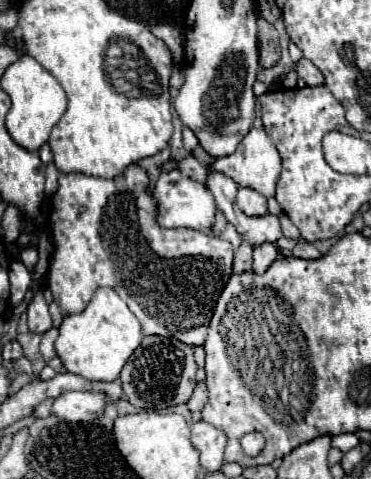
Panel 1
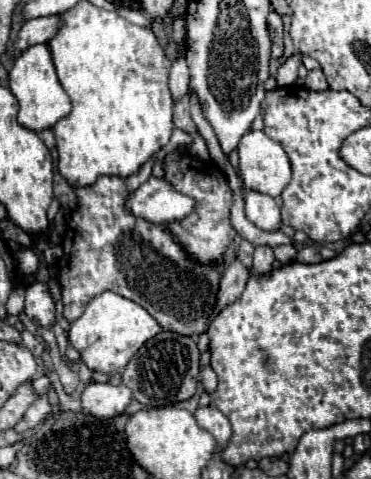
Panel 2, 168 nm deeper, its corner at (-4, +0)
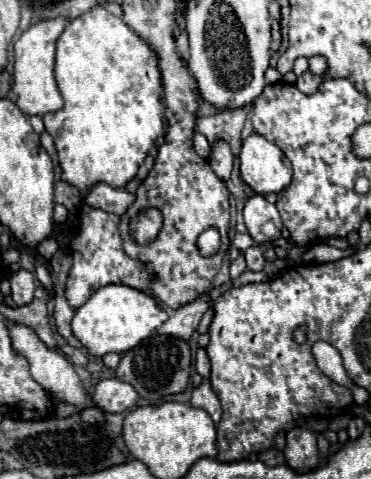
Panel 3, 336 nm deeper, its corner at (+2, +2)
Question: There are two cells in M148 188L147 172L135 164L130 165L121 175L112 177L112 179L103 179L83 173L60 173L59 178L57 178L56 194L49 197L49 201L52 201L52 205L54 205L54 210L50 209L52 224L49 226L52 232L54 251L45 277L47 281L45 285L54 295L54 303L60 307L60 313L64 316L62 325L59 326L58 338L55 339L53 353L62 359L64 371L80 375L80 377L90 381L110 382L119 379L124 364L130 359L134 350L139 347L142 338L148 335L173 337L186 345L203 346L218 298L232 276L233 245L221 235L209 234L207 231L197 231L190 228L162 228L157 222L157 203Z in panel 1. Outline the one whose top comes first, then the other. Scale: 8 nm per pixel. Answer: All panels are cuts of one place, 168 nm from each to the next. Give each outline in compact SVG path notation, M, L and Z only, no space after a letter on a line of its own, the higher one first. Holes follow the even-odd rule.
M138 164L130 165L121 175L112 177L112 179L103 179L101 177L84 175L83 173L60 173L59 178L57 178L56 194L49 197L49 201L52 201L52 205L54 205L54 210L52 208L50 209L52 224L49 226L52 232L54 251L49 270L47 270L45 277L47 281L45 285L52 292L52 295L54 295L54 303L60 307L60 313L64 317L84 311L88 303L90 303L94 291L108 287L114 289L120 295L123 301L127 303L130 311L140 320L145 336L173 337L173 339L178 339L178 341L182 341L186 345L203 346L218 298L232 276L233 245L222 238L221 235L209 234L207 231L197 231L190 228L162 228L157 222L157 203L154 200L152 192L148 191L148 188L149 179L147 172Z
M108 287L96 289L84 311L63 318L53 353L62 359L64 371L90 381L119 379L124 364L145 337L140 320L120 295Z

